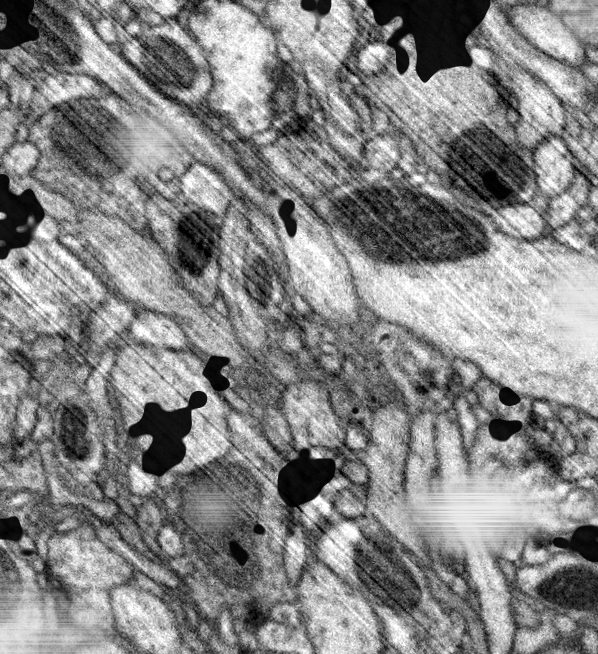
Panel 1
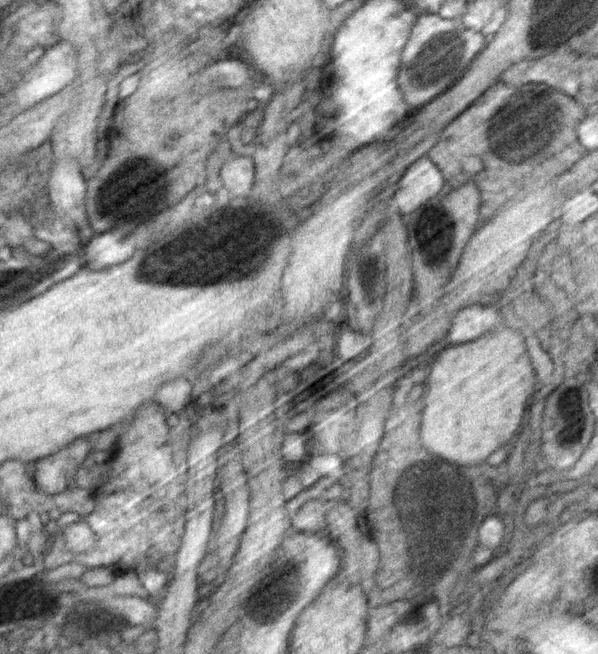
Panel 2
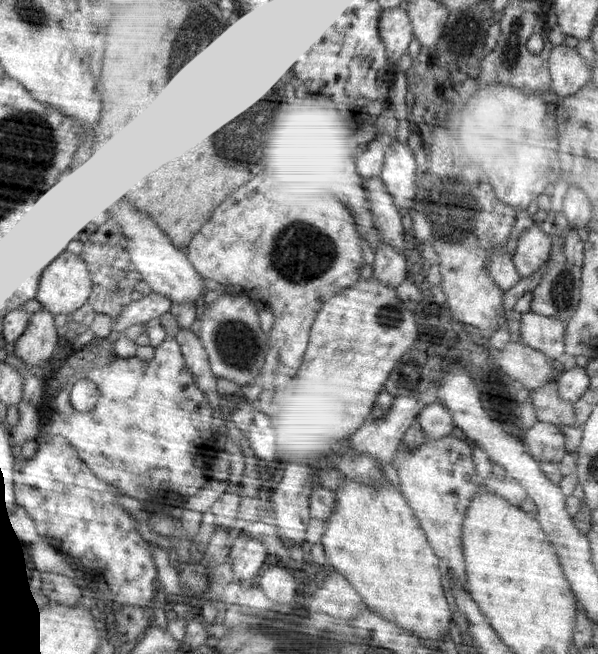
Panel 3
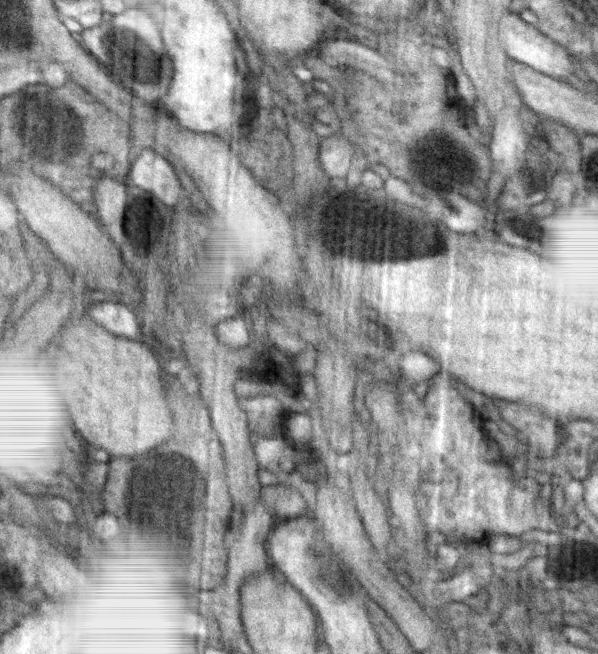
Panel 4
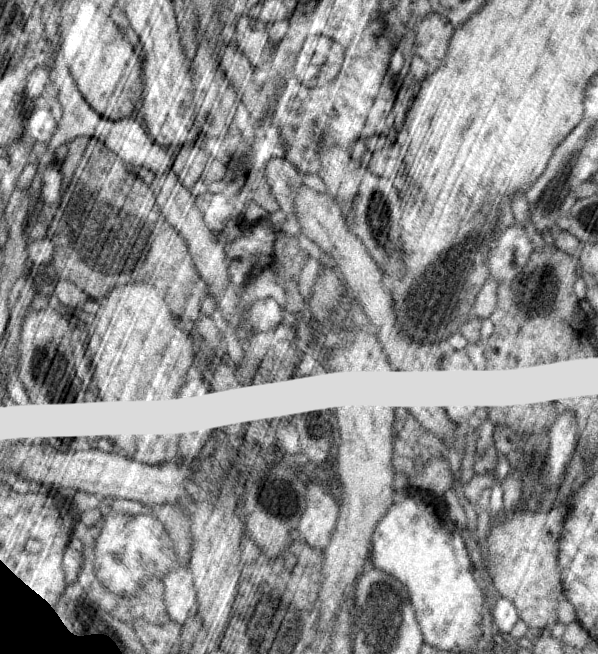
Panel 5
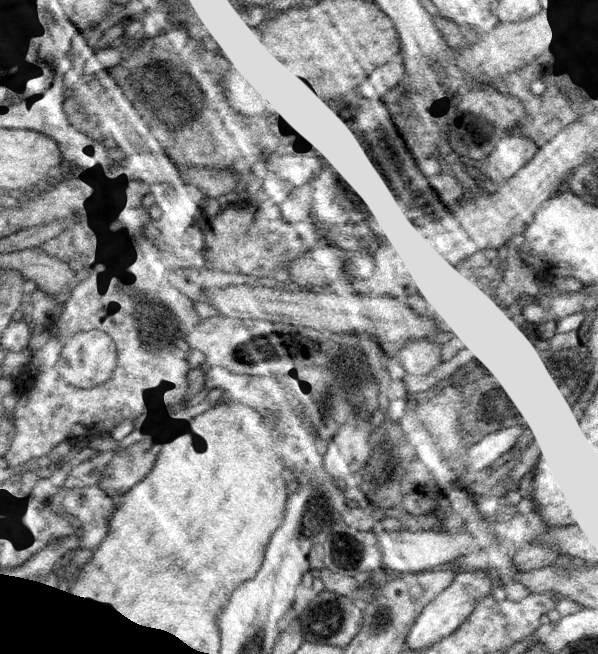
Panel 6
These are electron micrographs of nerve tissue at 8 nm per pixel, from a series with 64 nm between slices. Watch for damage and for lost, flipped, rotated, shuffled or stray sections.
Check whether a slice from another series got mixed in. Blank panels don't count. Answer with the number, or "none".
3

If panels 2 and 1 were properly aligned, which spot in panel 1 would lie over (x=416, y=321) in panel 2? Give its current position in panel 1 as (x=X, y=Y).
(x=220, y=323)

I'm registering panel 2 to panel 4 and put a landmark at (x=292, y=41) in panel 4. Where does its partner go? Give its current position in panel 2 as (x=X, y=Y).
(x=273, y=59)

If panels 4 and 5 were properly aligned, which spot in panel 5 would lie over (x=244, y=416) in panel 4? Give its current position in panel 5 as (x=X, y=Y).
(x=221, y=250)

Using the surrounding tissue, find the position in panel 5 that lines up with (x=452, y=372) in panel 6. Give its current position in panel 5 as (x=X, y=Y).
(x=481, y=422)

